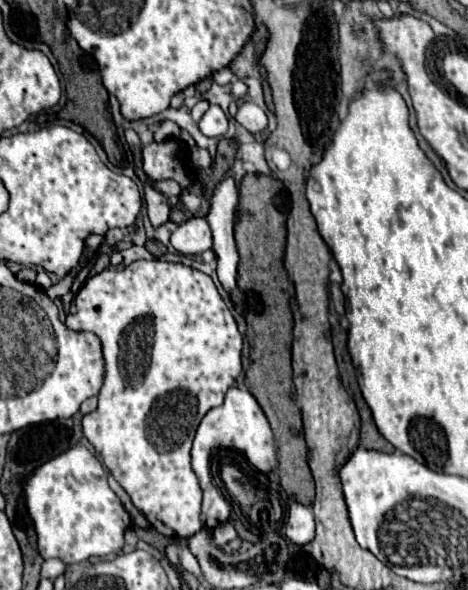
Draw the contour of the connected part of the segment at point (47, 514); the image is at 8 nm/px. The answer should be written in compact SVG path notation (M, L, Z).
M76 445L68 451L56 455L48 463L42 463L32 471L32 475L22 479L22 495L28 507L28 515L36 527L38 535L38 553L42 559L60 559L64 565L82 563L90 557L104 557L110 553L118 553L124 547L124 531L130 527L130 515L122 507L120 499L108 485L108 473L102 463L84 447Z

